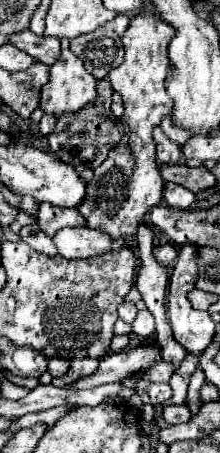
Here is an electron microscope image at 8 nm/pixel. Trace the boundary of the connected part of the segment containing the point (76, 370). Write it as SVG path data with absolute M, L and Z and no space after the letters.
M94 358L94 360L72 360L72 362L70 362L70 370L68 370L64 376L54 378L52 384L54 384L54 386L60 386L60 388L62 388L62 386L70 386L72 382L76 382L76 380L80 380L80 378L90 376L90 374L98 368L98 364L100 364L98 358Z

